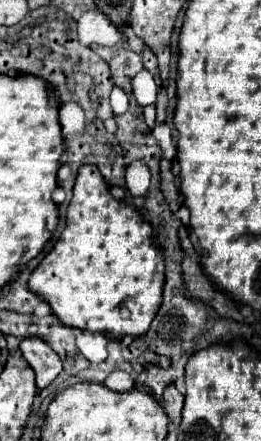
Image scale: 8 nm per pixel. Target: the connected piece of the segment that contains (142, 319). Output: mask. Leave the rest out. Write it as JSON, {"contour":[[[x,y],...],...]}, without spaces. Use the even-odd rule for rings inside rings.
{"contour":[[[82,165],[74,183],[74,195],[66,213],[66,229],[52,247],[52,251],[32,271],[28,287],[50,303],[52,313],[70,327],[84,331],[108,333],[114,337],[146,333],[154,315],[162,305],[162,291],[166,283],[166,265],[162,251],[154,245],[152,225],[144,221],[136,207],[114,199],[110,187],[96,165]]]}

